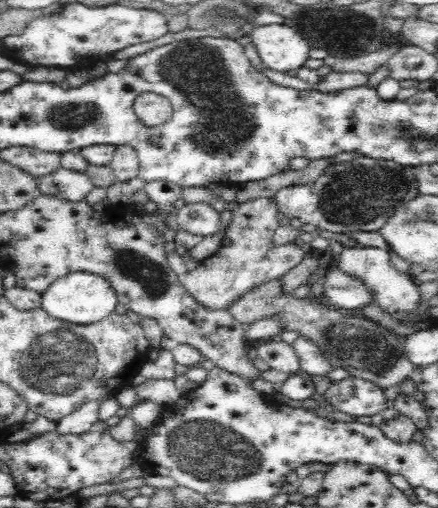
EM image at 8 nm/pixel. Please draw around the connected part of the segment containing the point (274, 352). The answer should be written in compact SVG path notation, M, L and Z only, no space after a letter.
M272 339L257 348L257 356L268 363L269 368L294 375L301 370L300 361L292 346L284 341Z

